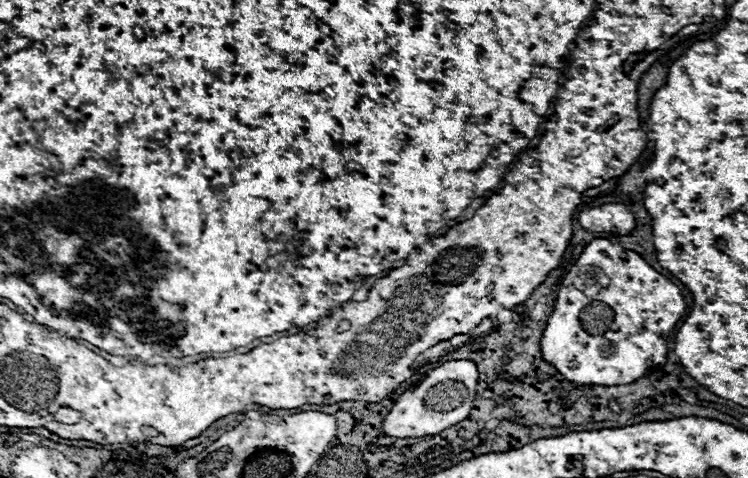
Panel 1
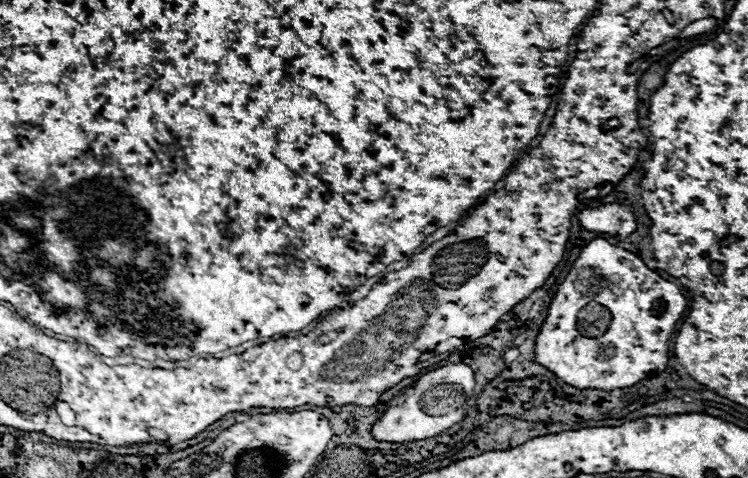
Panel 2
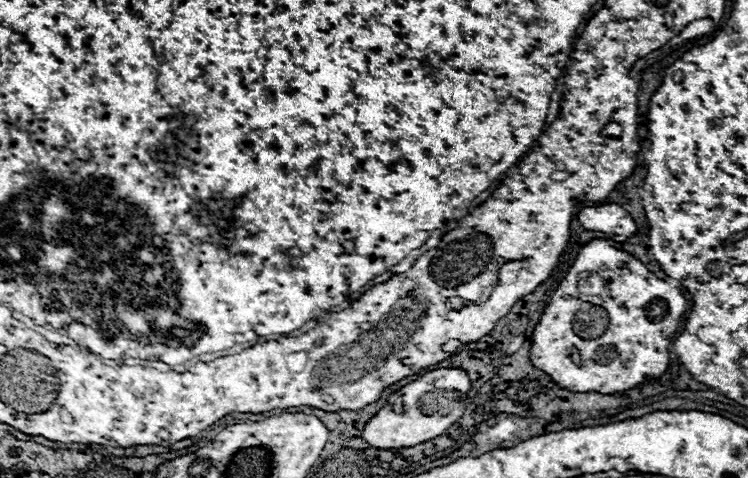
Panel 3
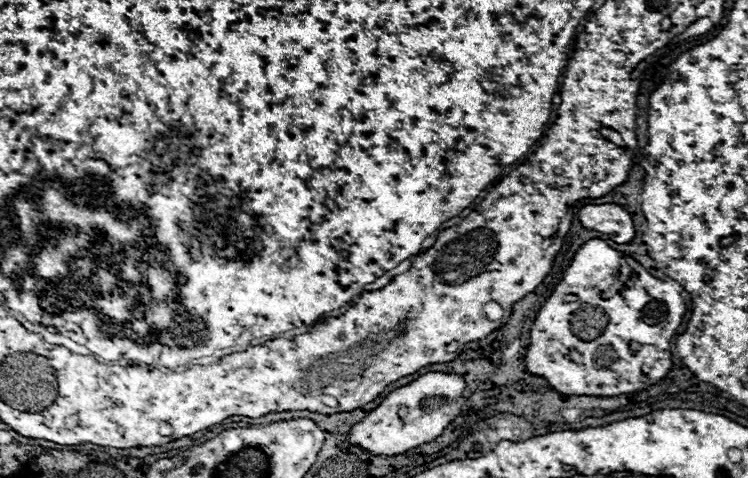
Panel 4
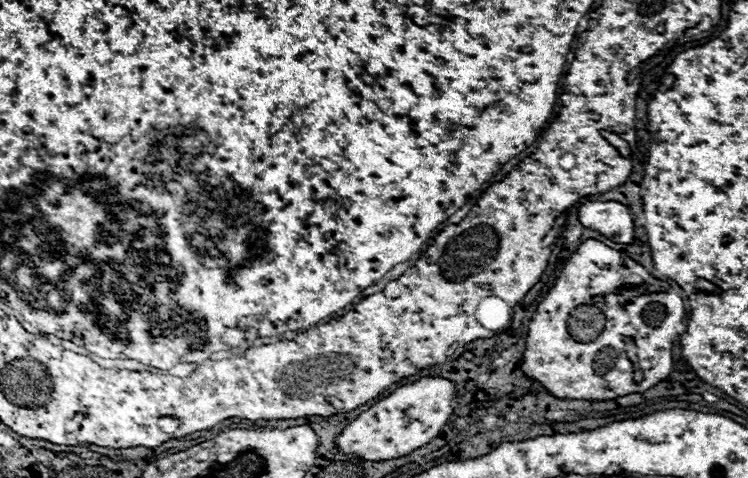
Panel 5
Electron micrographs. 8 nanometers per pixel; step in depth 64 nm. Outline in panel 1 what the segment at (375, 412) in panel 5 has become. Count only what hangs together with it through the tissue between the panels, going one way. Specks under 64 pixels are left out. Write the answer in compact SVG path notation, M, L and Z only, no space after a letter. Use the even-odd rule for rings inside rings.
M470 360L444 362L442 366L430 370L420 384L410 386L404 394L400 394L400 398L394 402L392 410L384 418L380 434L390 436L390 438L424 438L424 436L440 434L442 430L468 418L472 400L476 396L476 384L478 384L478 370L476 370L474 362L470 362ZM452 382L460 382L464 388L462 394L458 390L460 404L456 408L452 408L452 392L456 392L456 390L452 390ZM464 392L466 392L466 396L464 396ZM462 398L464 398L464 402L462 402Z

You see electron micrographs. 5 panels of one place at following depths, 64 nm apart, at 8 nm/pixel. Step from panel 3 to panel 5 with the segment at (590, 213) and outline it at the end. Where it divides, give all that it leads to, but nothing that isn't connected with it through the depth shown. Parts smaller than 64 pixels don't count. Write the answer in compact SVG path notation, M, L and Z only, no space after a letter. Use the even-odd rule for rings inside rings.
M586 202L578 210L584 228L596 230L616 244L630 244L634 238L634 222L630 210L620 202Z

